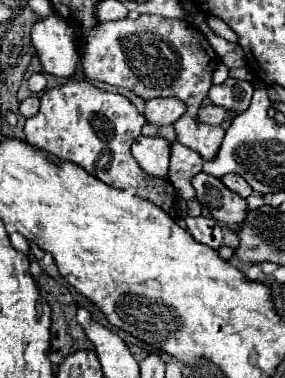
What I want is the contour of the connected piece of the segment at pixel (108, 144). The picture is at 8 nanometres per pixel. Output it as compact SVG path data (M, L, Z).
M79 66L75 76L69 78L67 84L63 84L59 88L53 88L53 90L49 90L41 96L39 114L25 122L25 136L27 136L27 144L31 144L35 148L41 148L41 150L53 154L59 160L73 162L73 164L81 166L91 176L99 178L101 182L105 182L113 188L121 188L121 190L131 188L139 198L157 204L171 218L177 218L175 204L177 204L179 196L177 196L177 190L173 188L173 184L167 178L155 178L155 176L145 174L131 156L131 144L141 134L143 124L145 124L145 118L135 110L135 106L125 96L115 94L115 92L103 92L103 90L91 86L83 76L83 68Z

